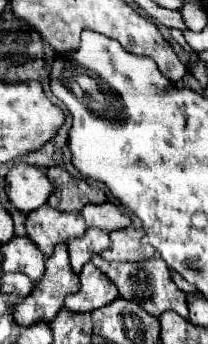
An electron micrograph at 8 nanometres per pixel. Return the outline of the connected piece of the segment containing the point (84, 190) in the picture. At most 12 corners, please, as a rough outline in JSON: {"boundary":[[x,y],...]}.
{"boundary":[[49,167],[55,187],[47,203],[57,211],[81,211],[107,201],[103,189],[75,181],[63,167]]}

